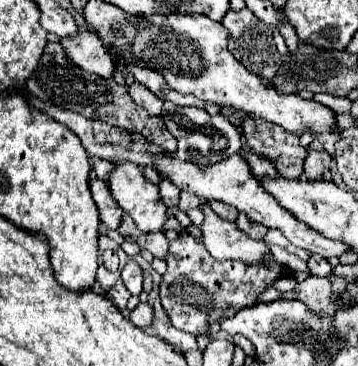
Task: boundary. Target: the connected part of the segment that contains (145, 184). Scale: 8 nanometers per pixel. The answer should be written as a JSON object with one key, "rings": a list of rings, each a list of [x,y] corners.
{"rings":[[[116,161],[116,167],[108,179],[114,199],[134,219],[140,231],[162,231],[168,221],[168,207],[162,203],[158,185],[150,183],[136,163]]]}

